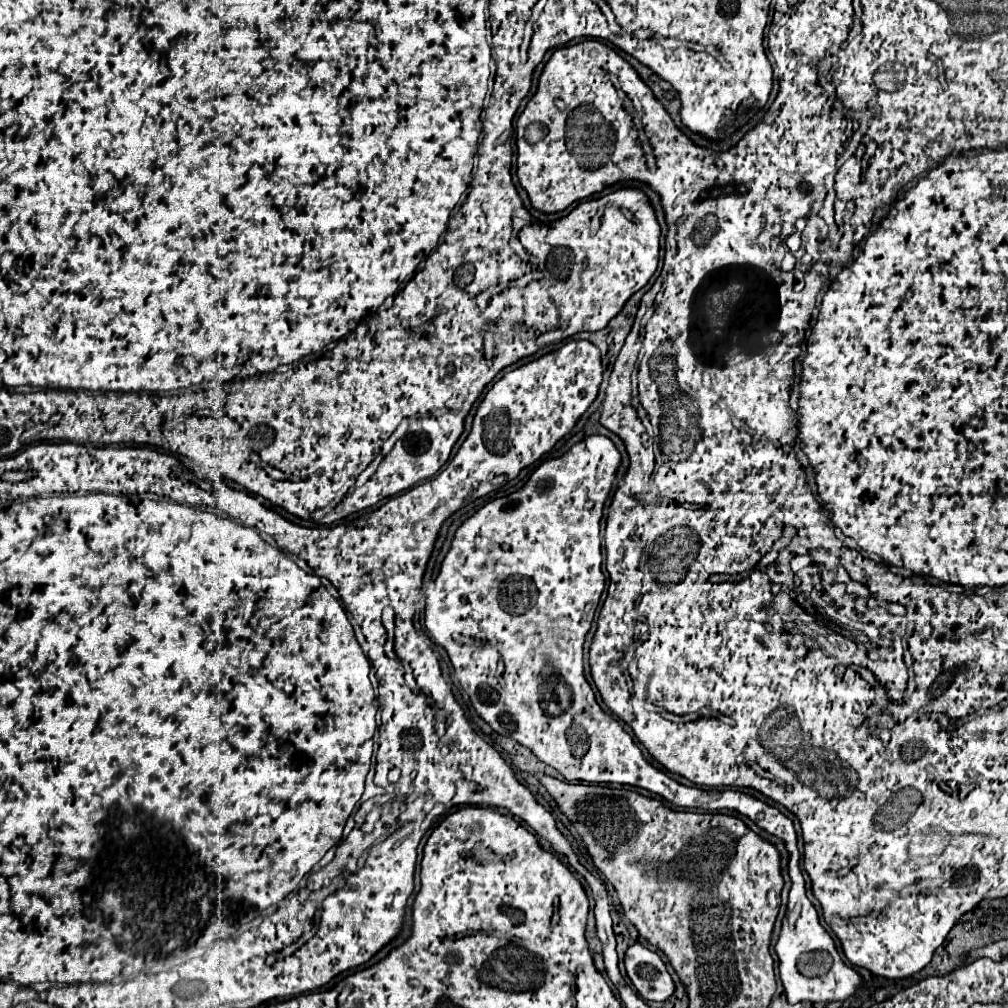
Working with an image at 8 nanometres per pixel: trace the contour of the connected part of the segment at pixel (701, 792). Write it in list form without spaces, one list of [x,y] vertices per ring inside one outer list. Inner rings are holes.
[[[587,437],[585,441],[573,445],[563,457],[549,459],[539,469],[535,469],[523,489],[489,501],[473,517],[469,517],[457,529],[451,549],[443,559],[439,577],[431,580],[425,591],[425,627],[433,641],[447,651],[454,669],[452,678],[465,689],[479,717],[487,721],[495,733],[511,737],[531,749],[545,765],[557,769],[567,781],[631,785],[647,789],[677,807],[697,807],[703,811],[737,811],[749,817],[769,835],[783,839],[789,851],[787,867],[791,877],[787,913],[791,913],[795,905],[801,905],[801,913],[795,923],[783,927],[775,943],[775,953],[779,957],[779,977],[785,987],[787,1001],[843,1001],[861,989],[861,975],[853,967],[845,965],[845,961],[839,957],[831,935],[821,927],[819,915],[805,895],[797,835],[791,819],[751,795],[731,789],[707,791],[701,787],[687,787],[655,769],[643,757],[633,737],[617,723],[617,719],[599,707],[595,693],[583,675],[583,643],[605,587],[605,577],[601,570],[603,557],[600,521],[619,463],[619,451],[607,437]],[[587,603],[593,606],[585,617]]]

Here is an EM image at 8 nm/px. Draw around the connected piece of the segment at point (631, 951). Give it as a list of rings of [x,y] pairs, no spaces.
[[[633,943],[625,953],[625,969],[627,977],[635,985],[637,993],[645,1001],[667,1001],[675,983],[661,959],[659,953],[643,947],[641,943]]]

